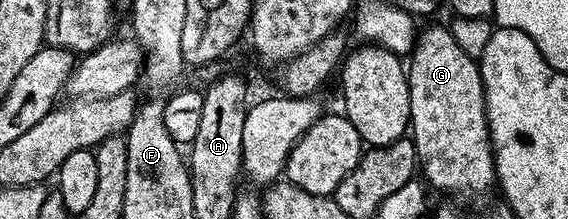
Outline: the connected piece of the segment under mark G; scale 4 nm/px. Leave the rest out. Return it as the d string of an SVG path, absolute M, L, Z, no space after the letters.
M429 26L420 31L417 41L414 42L411 53L407 58L407 73L409 76L409 95L411 96L411 116L409 124L411 127L411 137L415 148L417 149L417 160L419 163L420 173L425 173L424 181L434 186L437 190L446 190L449 194L485 194L489 189L495 186L495 171L493 168L493 145L489 139L489 121L485 111L485 85L481 79L481 67L478 59L467 56L463 48L455 40L452 29L446 26Z

